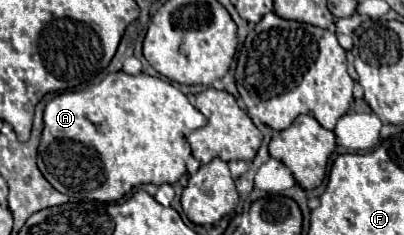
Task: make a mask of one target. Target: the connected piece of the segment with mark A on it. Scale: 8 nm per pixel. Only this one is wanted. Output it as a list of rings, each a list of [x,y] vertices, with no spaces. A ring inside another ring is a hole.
[[[123,71],[107,75],[101,83],[83,91],[65,91],[53,97],[45,107],[45,129],[39,145],[39,157],[45,163],[45,179],[71,197],[93,201],[119,201],[131,189],[153,183],[177,183],[185,175],[185,161],[191,157],[187,135],[205,125],[205,117],[189,99],[169,81],[145,73],[127,75]]]

